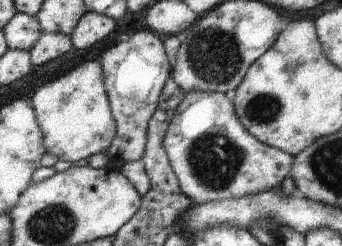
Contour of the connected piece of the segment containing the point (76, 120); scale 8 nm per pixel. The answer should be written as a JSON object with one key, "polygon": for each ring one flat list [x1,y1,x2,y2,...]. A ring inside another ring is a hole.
{"polygon":[[84,62,84,64,76,66,74,70,70,70,68,74,44,84,32,96,30,106,34,110,37,122,41,127,45,150,58,157,60,161,83,164,94,154,106,154,116,137,117,125,115,117,112,116,110,102,106,95,100,62]]}

